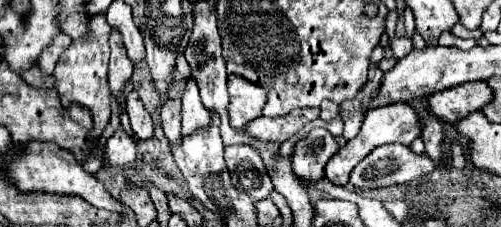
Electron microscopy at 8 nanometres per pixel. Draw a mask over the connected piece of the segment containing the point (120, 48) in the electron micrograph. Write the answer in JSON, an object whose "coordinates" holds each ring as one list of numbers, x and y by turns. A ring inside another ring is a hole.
{"coordinates":[[113,28,113,30,111,30,109,46,111,46,109,88,111,88,111,94,113,94,115,98,119,98,123,84,131,78,133,64,131,64,131,60,127,58,127,50,125,50,125,44,123,44,123,36,119,34,119,30,117,30,117,28]]}

